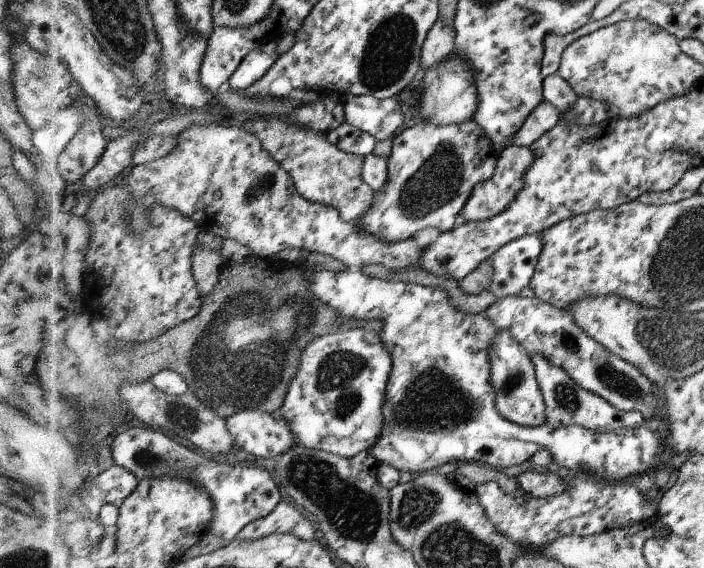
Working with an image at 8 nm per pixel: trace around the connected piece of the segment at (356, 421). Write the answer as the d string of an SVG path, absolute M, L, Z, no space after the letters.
M341 328L334 334L326 334L310 342L300 354L300 366L290 386L282 414L290 422L299 446L324 450L344 458L368 451L383 434L383 406L387 402L388 378L392 373L392 356L388 354L380 333L366 332L364 328Z

